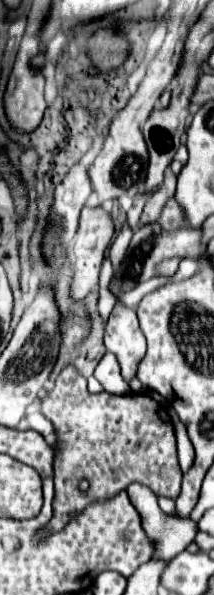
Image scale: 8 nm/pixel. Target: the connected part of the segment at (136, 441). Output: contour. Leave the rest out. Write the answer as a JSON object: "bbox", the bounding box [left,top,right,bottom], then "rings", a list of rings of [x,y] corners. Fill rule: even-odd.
{"bbox":[42,368,182,530],"rings":[[[64,368],[54,390],[42,400],[42,412],[52,420],[60,440],[54,458],[54,530],[60,530],[90,500],[110,498],[132,482],[148,486],[156,496],[174,500],[180,494],[182,470],[176,456],[174,426],[168,412],[160,412],[160,404],[150,394],[90,394],[80,374],[74,368]],[[84,478],[90,482],[86,494],[78,490]]]}

